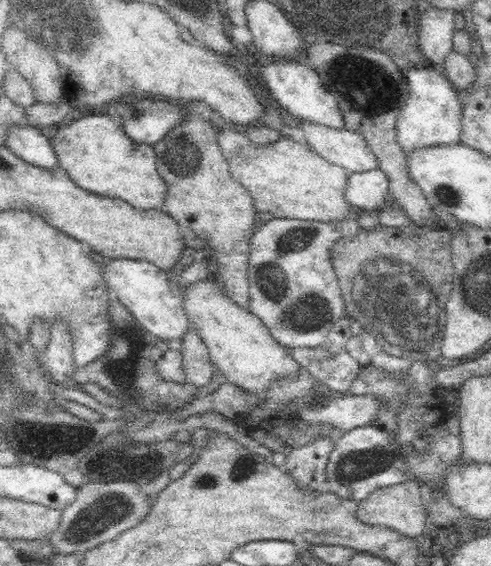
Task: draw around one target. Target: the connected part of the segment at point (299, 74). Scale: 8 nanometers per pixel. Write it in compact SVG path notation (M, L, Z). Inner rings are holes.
M279 58L279 62L273 62L273 64L265 64L265 68L261 70L261 76L269 88L269 92L273 94L273 98L283 106L287 108L291 114L295 114L297 118L303 118L303 120L309 120L309 122L319 122L323 126L329 126L329 128L345 128L343 124L343 114L337 106L337 100L335 96L327 90L327 86L323 84L321 76L303 66L303 64L295 64L295 62L283 62L283 58Z

